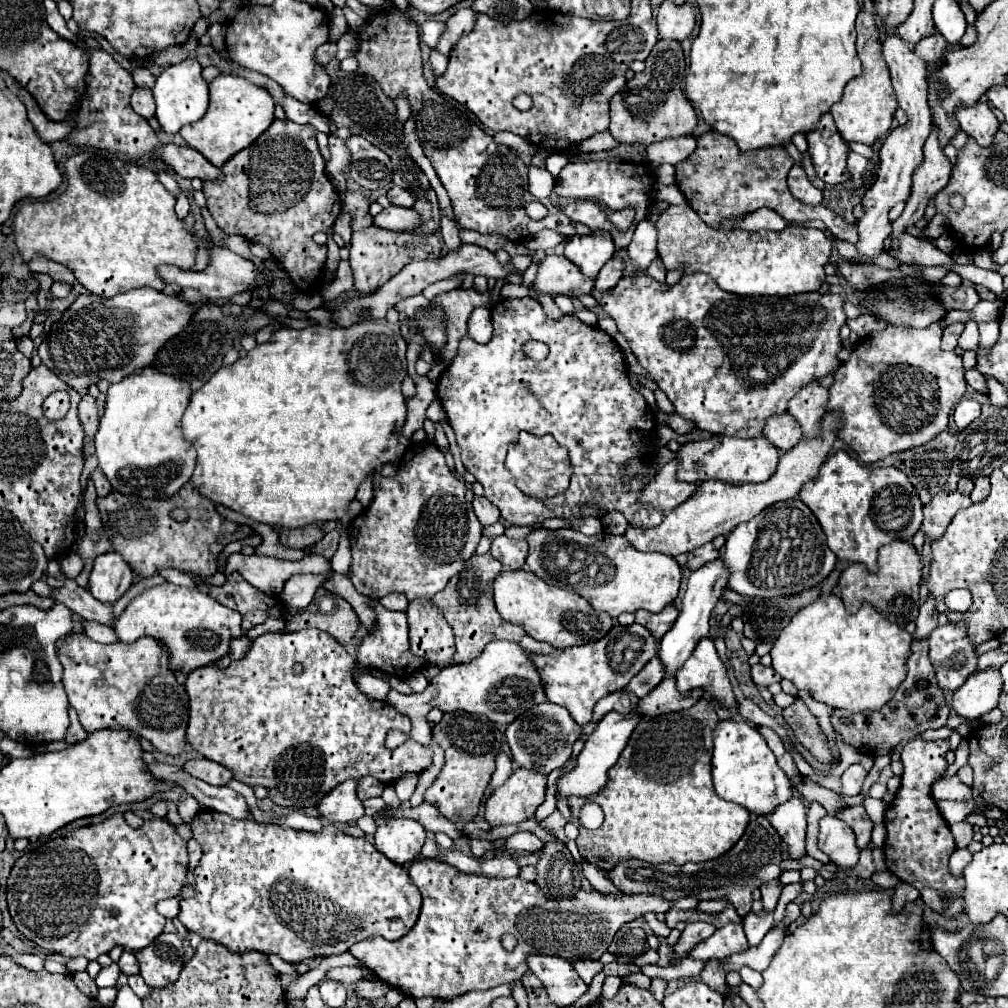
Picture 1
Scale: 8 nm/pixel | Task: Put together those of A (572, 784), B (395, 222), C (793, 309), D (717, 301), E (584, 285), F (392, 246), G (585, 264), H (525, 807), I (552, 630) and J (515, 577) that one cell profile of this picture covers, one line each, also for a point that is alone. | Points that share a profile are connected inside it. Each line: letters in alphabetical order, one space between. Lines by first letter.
A
B
C D
E
F
G
H
I J

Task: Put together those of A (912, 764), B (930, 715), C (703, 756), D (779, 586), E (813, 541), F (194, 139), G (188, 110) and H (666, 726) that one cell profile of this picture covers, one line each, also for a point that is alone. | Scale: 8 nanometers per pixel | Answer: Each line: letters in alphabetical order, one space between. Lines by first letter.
A
B
C H
D E
F
G

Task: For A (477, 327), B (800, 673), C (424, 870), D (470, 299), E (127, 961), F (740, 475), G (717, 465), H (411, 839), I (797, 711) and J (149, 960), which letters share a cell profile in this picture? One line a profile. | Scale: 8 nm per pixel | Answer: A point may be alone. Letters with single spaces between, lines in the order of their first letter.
A
B
C
D
E
F G
H
I
J

